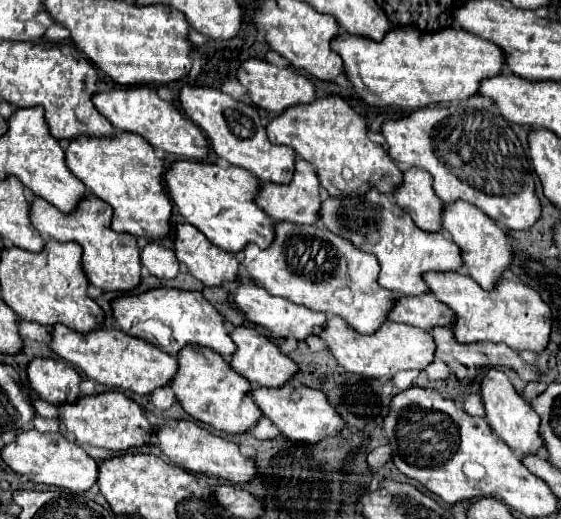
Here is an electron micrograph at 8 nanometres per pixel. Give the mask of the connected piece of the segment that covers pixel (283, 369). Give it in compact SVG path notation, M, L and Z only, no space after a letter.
M236 326L230 332L230 338L236 344L236 352L230 356L228 364L230 364L232 370L242 374L248 382L260 384L260 386L274 386L276 388L276 386L286 384L298 372L298 366L286 354L282 354L274 342L270 342L258 330L248 328L248 326Z

